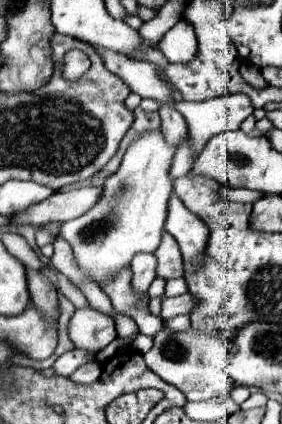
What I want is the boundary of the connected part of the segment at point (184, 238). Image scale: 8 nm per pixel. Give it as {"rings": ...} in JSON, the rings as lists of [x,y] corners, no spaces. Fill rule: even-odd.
{"rings":[[[178,196],[170,198],[170,208],[168,208],[168,220],[164,226],[180,244],[182,256],[186,262],[198,262],[200,254],[204,252],[202,248],[208,242],[208,228],[204,222],[188,212],[188,208],[182,204]]]}

